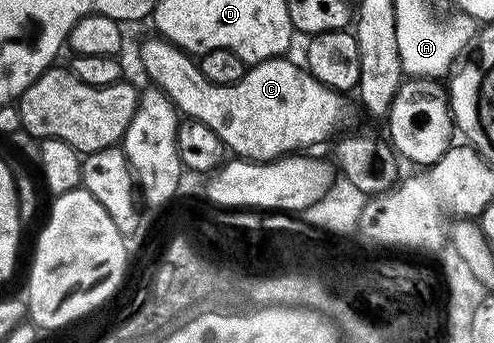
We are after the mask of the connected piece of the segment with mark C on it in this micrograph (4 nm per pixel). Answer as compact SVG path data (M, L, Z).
M153 38L144 40L138 51L147 77L154 82L151 84L156 85L157 90L163 91L183 116L191 120L206 120L208 129L215 131L229 150L237 148L247 155L289 156L299 149L306 149L302 147L310 147L313 143L328 138L342 119L343 96L313 79L305 66L298 64L297 67L290 57L266 59L262 63L255 63L242 74L240 81L232 85L216 85L204 77L201 66L187 52L181 51L177 45L164 38Z

